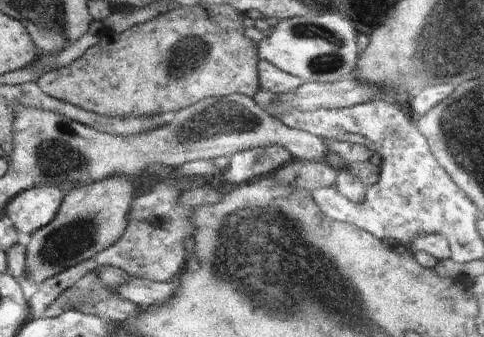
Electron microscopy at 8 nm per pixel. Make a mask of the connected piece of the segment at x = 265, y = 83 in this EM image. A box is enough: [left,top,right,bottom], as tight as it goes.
[257,60,303,96]

